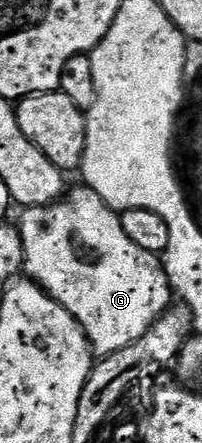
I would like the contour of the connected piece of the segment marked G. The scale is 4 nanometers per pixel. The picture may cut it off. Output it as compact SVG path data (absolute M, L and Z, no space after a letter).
M75 187L66 192L62 198L56 199L53 203L48 203L46 207L28 207L22 212L23 220L17 223L21 237L23 238L23 266L25 275L30 282L38 283L48 295L51 295L59 302L66 311L68 311L77 322L81 325L81 329L85 333L85 337L91 343L92 352L96 356L102 357L112 355L121 349L125 349L125 345L133 345L133 341L137 341L141 337L145 337L145 333L166 313L168 307L173 303L173 292L171 290L171 282L163 268L163 260L158 255L149 253L145 249L141 249L137 245L133 245L133 241L129 241L125 229L121 229L121 221L116 212L111 212L112 208L108 206L104 199L95 191L90 191L87 187Z

